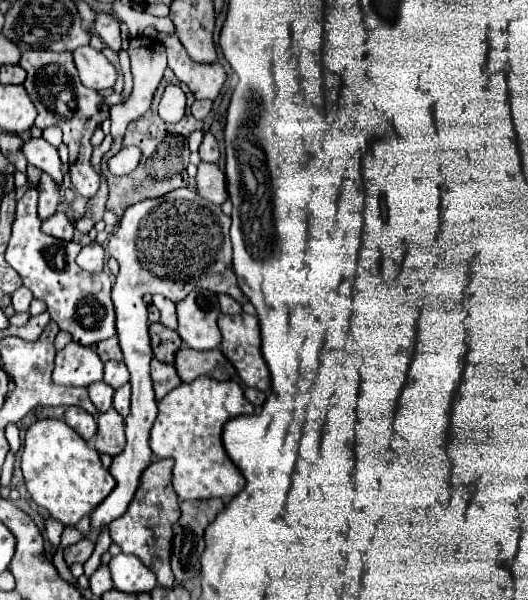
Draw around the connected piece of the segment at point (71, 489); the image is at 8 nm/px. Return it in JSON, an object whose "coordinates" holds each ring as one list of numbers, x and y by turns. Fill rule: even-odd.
{"coordinates":[[53,418,29,426,21,454,21,470,35,504,49,510,49,514,65,526,73,526,83,516,91,514,91,510,115,488,115,480,109,470,103,468,99,452,63,420]]}

